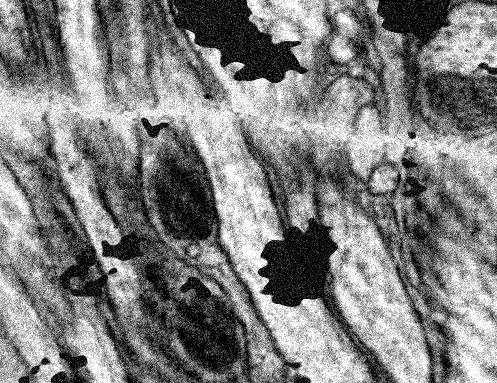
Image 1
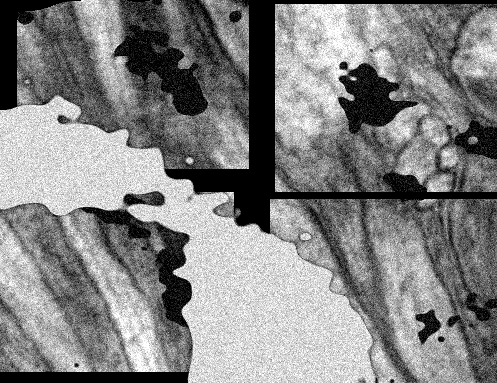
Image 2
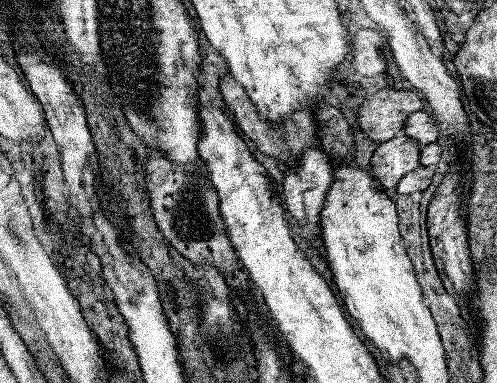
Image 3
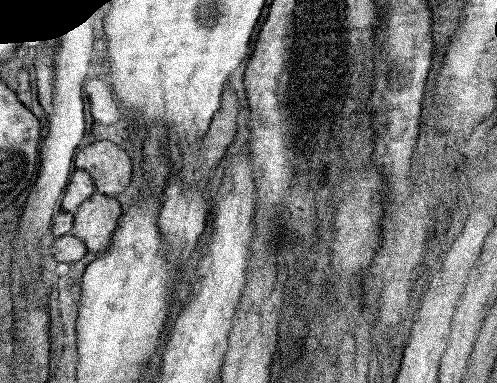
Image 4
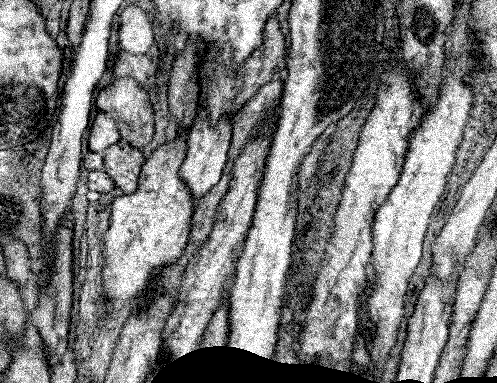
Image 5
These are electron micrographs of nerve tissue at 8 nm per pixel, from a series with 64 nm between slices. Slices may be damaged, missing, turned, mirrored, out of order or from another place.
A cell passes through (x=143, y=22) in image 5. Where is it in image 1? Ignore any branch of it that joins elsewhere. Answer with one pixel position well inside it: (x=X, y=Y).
(x=346, y=48)

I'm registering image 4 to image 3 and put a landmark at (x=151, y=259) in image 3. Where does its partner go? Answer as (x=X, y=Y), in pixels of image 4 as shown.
(x=333, y=266)

